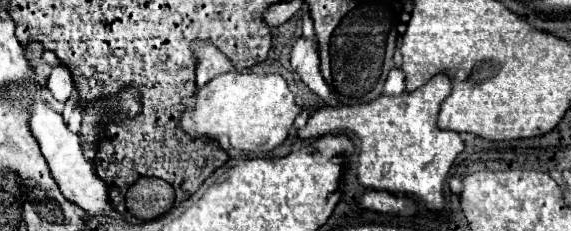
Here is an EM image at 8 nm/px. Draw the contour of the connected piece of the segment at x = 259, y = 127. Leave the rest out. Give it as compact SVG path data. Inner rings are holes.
M231 70L197 90L193 98L193 122L197 126L194 128L195 138L227 138L235 150L271 152L287 138L287 132L299 112L301 106L295 102L295 96L285 84L283 76L257 76Z

